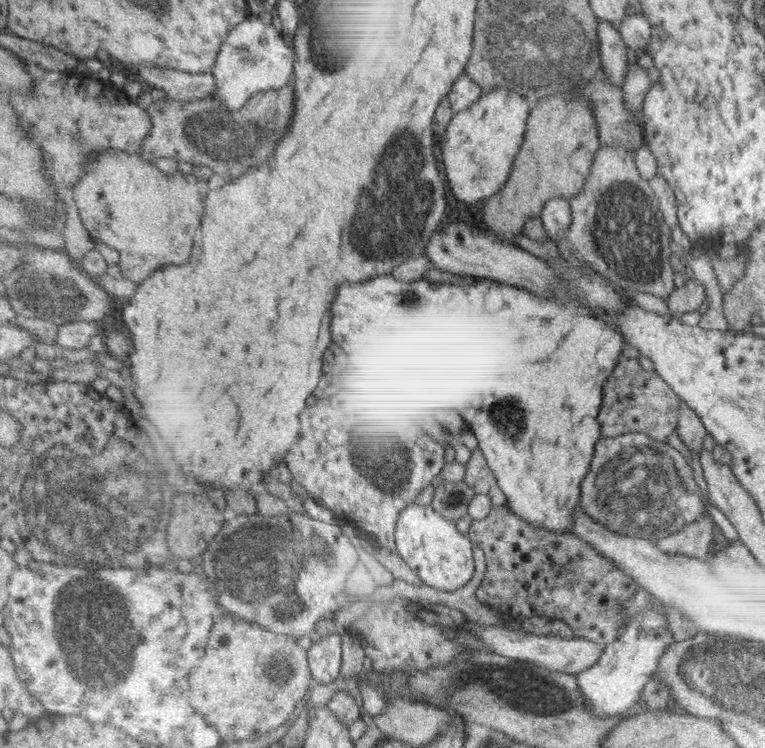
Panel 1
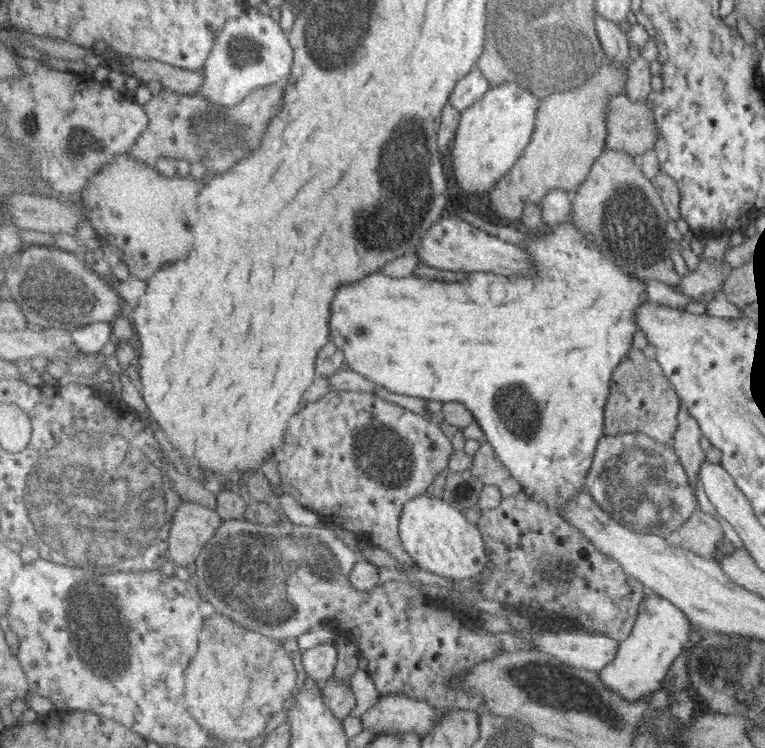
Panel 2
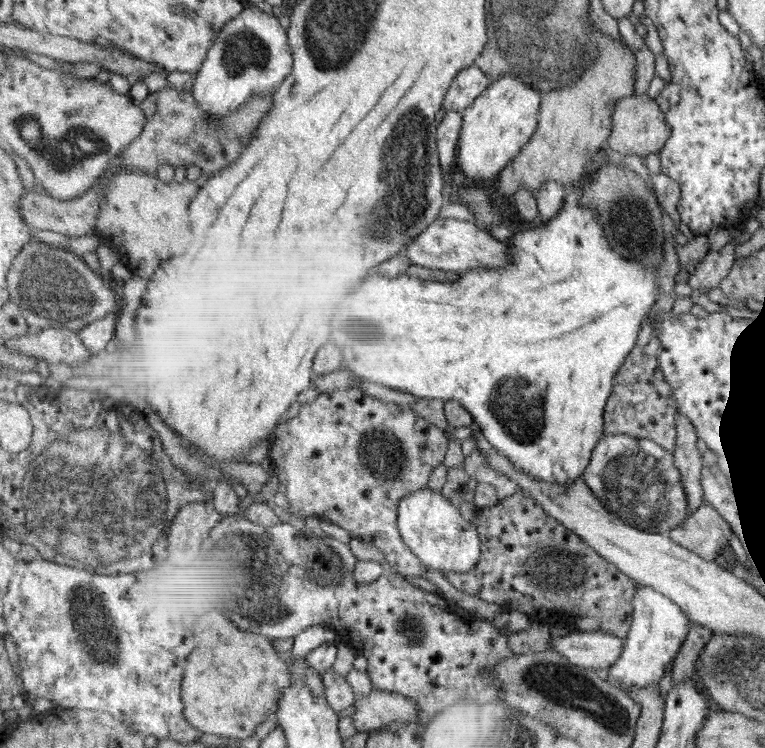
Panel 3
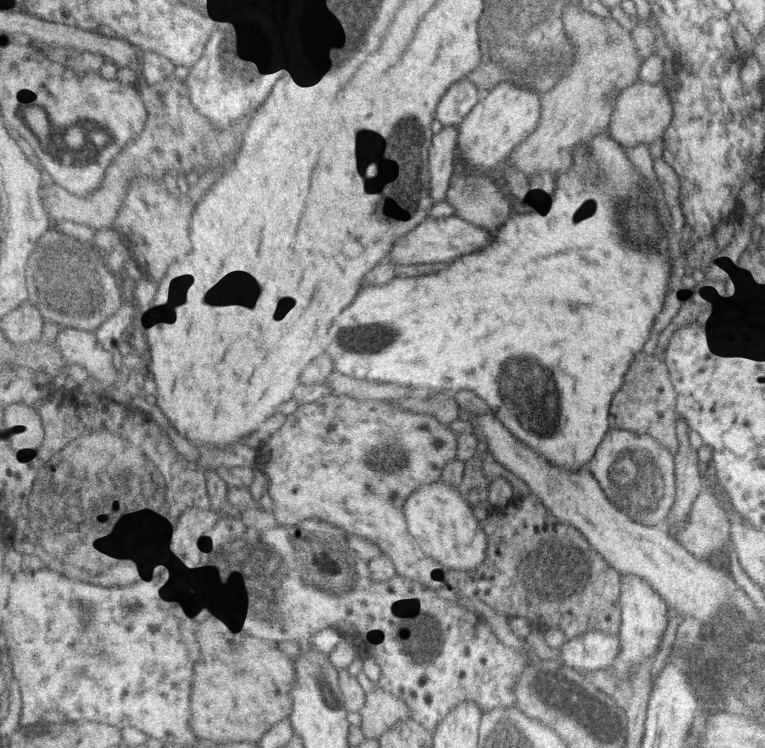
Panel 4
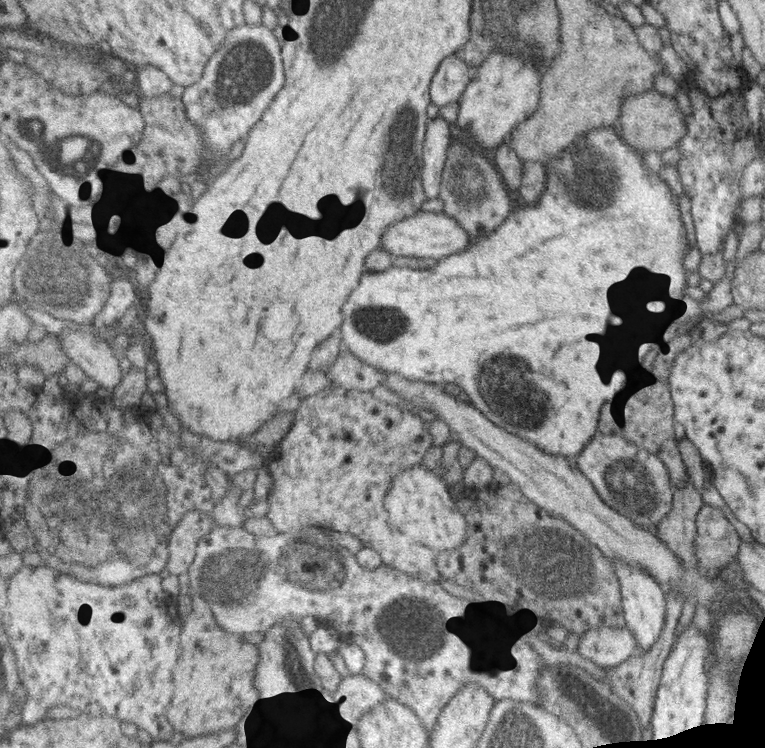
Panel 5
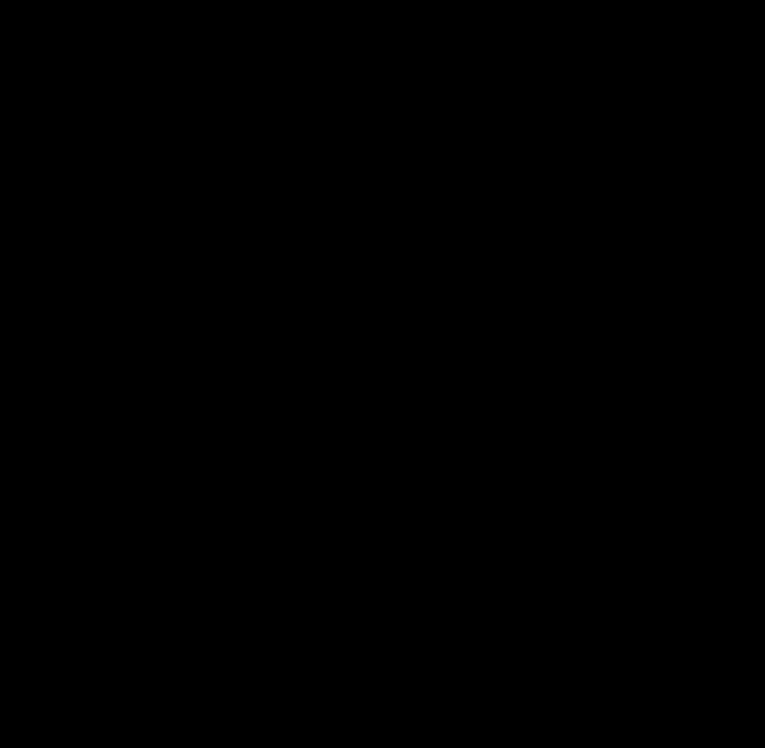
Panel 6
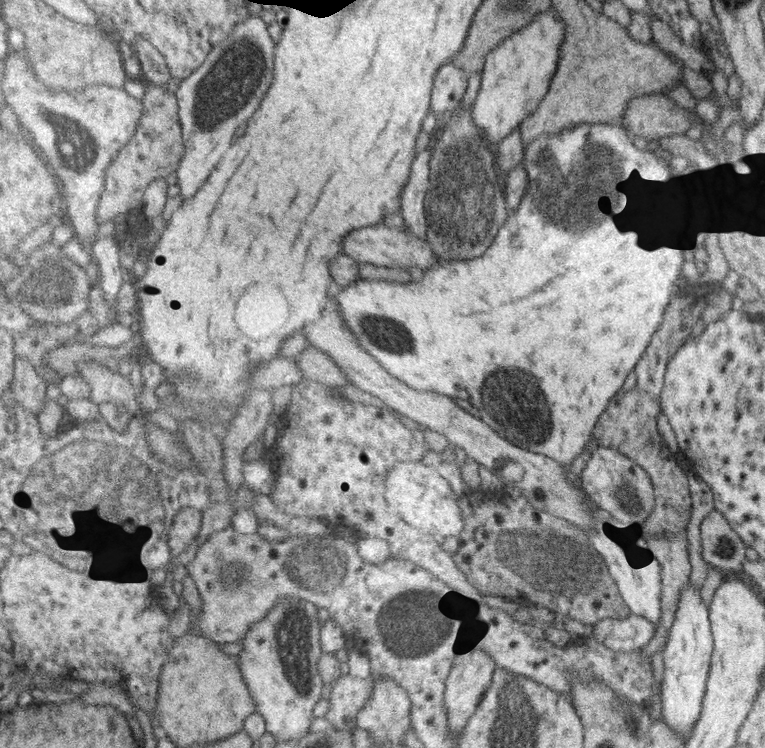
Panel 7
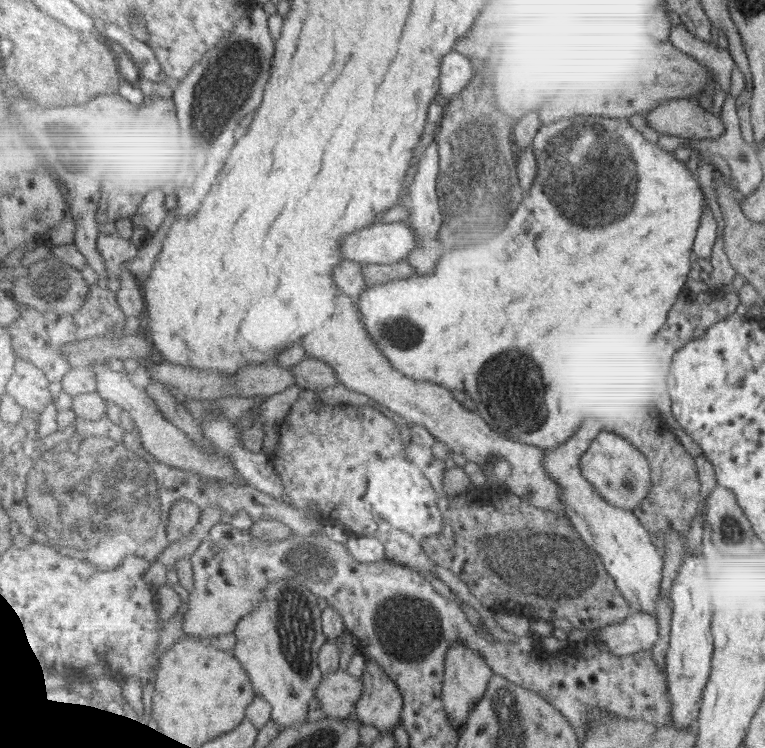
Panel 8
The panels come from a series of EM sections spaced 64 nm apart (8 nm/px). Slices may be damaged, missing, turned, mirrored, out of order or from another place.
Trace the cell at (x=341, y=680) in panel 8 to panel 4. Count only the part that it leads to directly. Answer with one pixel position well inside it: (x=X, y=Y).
(x=382, y=709)

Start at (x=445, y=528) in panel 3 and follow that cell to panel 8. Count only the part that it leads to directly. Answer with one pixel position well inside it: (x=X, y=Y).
(x=399, y=489)

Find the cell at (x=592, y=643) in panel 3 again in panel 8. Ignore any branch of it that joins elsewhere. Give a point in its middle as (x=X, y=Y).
(x=639, y=633)

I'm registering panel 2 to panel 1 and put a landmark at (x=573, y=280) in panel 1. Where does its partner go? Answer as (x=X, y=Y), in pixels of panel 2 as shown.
(x=575, y=273)

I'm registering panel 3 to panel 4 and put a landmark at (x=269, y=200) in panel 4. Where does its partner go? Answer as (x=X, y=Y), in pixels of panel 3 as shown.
(x=271, y=186)

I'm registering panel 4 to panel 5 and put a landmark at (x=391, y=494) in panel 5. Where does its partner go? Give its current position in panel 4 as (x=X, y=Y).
(x=403, y=501)

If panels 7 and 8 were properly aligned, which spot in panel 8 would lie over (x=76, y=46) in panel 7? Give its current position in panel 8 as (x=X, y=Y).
(x=69, y=55)

